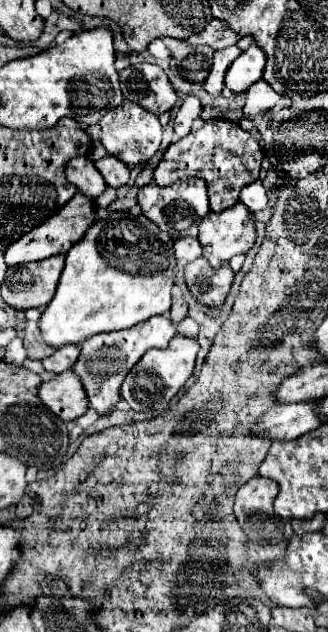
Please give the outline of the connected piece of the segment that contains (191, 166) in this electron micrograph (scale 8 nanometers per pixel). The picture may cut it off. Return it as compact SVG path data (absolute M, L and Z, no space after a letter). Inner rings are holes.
M220 121L216 125L206 123L202 129L192 131L188 137L172 143L166 149L162 161L158 163L154 171L154 183L172 185L190 175L202 177L206 179L206 185L208 185L210 209L220 213L220 209L228 209L240 199L242 187L250 185L252 181L260 177L262 159L264 159L264 153L258 139L254 139L240 125L228 123L228 121Z

